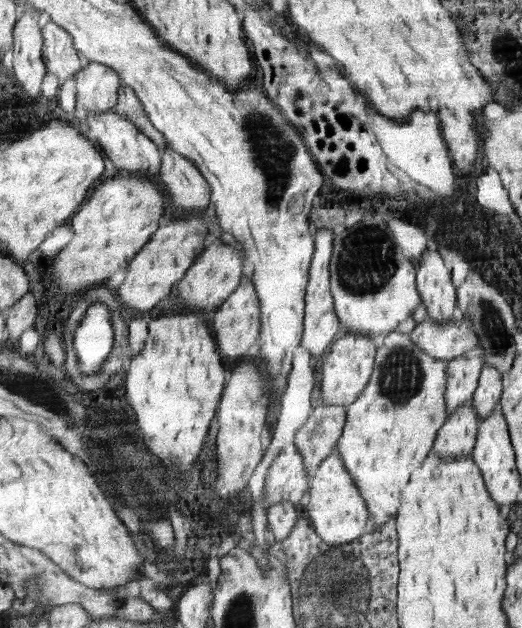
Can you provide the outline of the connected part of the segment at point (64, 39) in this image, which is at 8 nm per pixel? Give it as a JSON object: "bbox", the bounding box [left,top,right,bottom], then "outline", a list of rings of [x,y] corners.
{"bbox":[42,19,82,84],"outline":[[[50,19],[42,28],[44,36],[43,58],[49,74],[65,84],[71,76],[76,76],[82,69],[79,54],[74,45],[74,38],[65,28],[57,26]]]}

